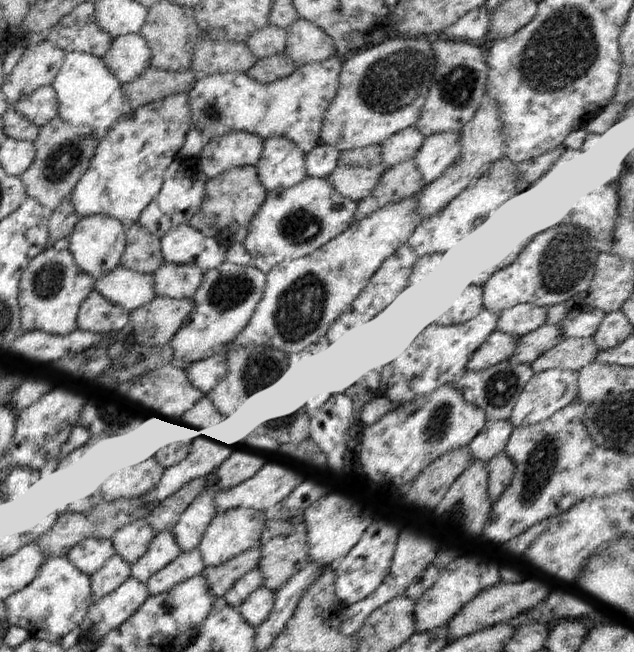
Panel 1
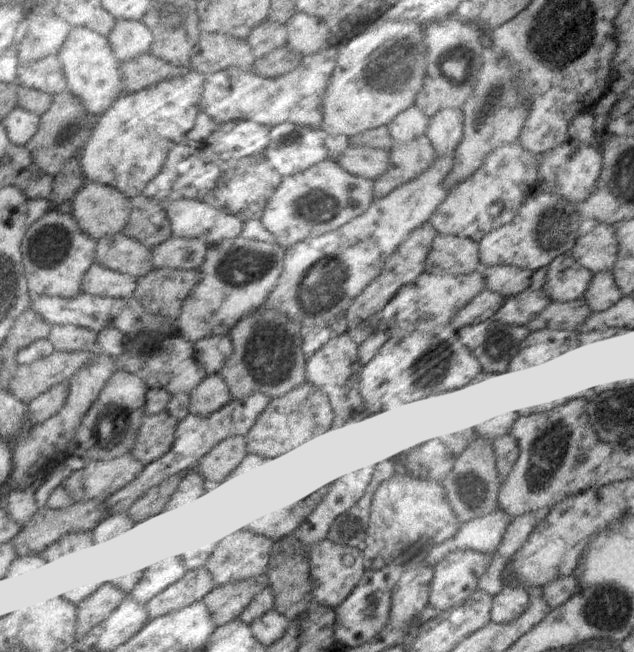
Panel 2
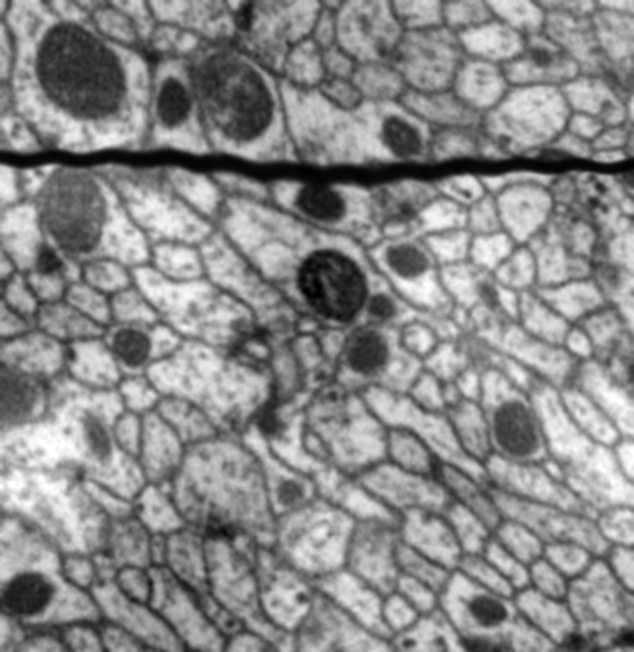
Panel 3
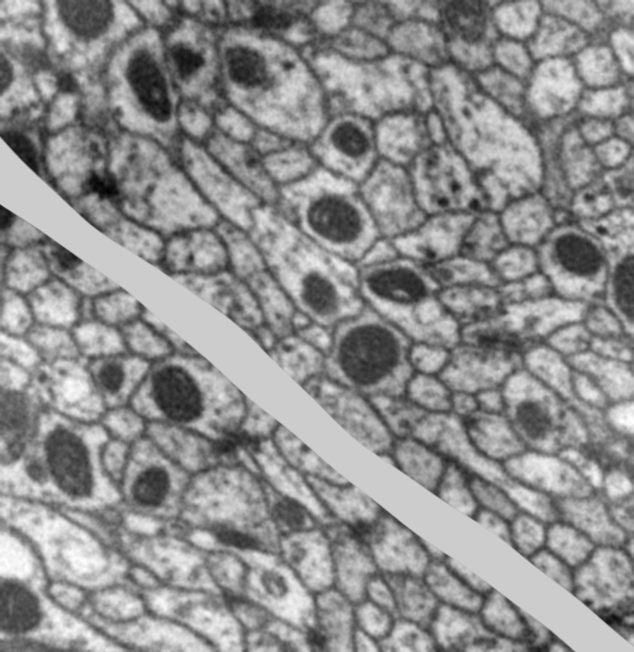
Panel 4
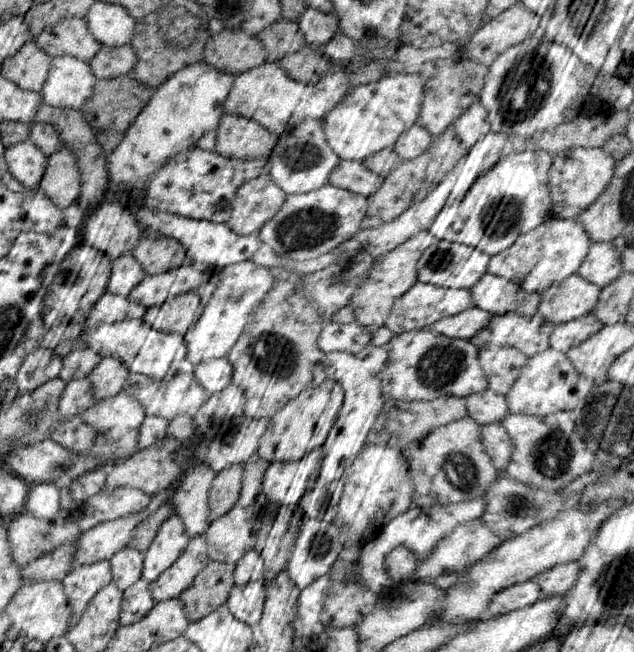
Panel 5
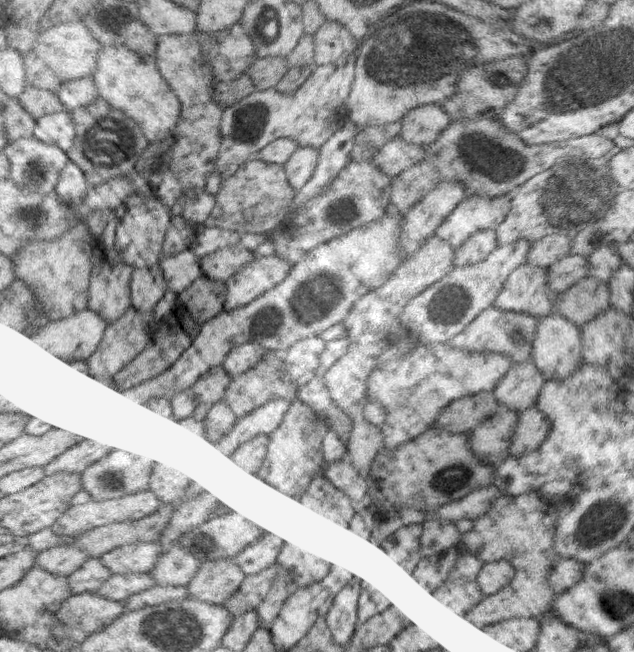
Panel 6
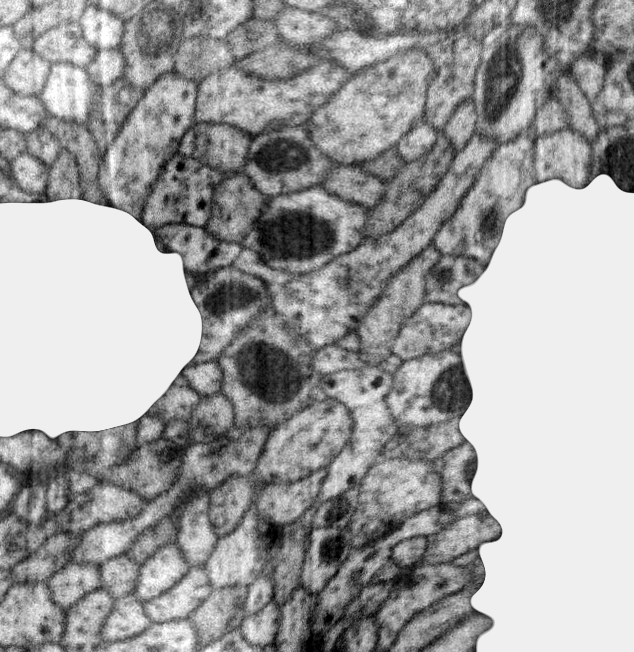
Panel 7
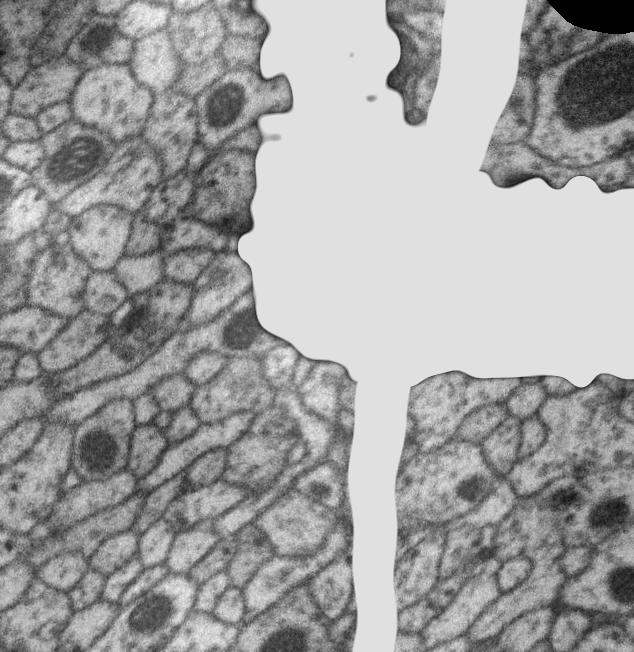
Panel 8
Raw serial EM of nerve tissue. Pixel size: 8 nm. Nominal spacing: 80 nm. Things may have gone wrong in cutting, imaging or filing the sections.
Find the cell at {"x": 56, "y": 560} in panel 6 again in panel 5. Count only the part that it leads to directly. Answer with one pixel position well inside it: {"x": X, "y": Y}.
{"x": 81, "y": 587}

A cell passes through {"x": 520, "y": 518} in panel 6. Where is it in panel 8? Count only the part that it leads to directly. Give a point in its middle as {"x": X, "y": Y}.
{"x": 530, "y": 530}

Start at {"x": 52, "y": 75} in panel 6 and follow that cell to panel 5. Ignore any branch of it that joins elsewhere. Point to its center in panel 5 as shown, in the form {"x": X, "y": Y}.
{"x": 27, "y": 69}

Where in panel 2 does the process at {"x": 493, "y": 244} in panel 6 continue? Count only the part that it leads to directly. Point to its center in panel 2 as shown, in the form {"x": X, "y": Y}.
{"x": 448, "y": 254}

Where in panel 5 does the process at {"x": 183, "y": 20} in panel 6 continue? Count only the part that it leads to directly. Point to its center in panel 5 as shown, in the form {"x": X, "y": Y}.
{"x": 112, "y": 26}

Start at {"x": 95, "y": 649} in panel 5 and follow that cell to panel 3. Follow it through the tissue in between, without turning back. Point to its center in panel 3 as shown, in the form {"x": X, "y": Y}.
{"x": 543, "y": 577}

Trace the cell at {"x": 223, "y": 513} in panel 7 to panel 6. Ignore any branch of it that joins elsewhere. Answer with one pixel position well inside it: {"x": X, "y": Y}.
{"x": 246, "y": 461}

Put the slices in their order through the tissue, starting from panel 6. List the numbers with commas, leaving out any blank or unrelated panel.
6, 8, 3, 1, 2, 4, 7, 5

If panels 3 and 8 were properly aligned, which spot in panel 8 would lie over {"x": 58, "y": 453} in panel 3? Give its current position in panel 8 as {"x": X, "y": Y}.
{"x": 600, "y": 453}

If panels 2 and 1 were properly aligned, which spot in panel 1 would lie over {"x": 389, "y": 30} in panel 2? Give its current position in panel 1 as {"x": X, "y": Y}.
{"x": 391, "y": 48}

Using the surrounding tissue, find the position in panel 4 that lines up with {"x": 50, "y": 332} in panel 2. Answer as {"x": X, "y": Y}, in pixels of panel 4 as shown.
{"x": 589, "y": 331}

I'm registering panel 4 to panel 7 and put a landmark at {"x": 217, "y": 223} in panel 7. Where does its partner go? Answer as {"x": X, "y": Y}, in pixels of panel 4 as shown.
{"x": 407, "y": 214}

